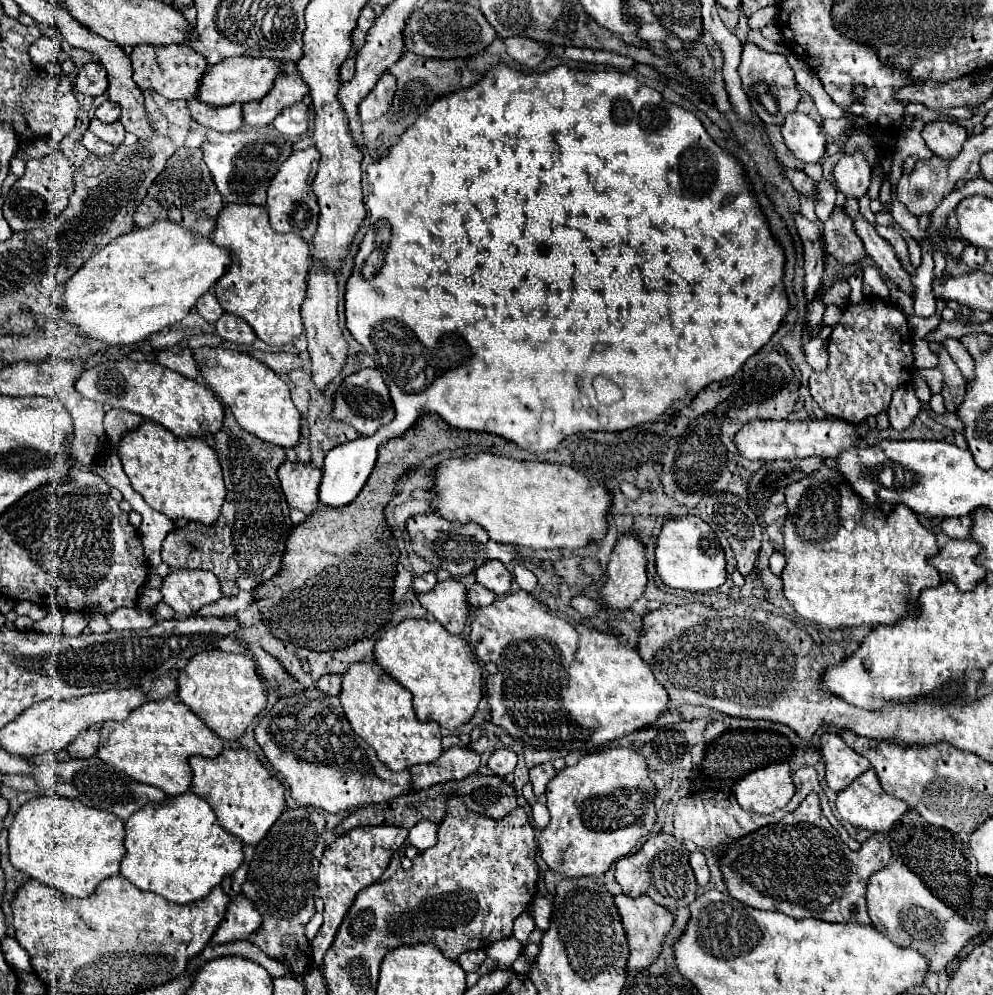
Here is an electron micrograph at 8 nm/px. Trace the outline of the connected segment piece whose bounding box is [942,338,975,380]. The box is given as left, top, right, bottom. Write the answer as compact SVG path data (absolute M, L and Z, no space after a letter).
M947 338L942 344L963 374L963 377L967 380L973 380L975 376L974 362L963 345L954 338Z

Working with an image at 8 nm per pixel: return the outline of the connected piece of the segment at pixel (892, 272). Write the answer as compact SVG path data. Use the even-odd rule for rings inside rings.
M847 200L847 212L849 212L849 216L853 218L855 230L857 230L857 234L861 236L867 254L873 258L873 262L879 266L879 270L881 270L885 276L889 276L889 280L893 280L895 284L899 284L899 288L901 288L903 292L911 294L911 290L913 290L913 286L911 286L911 274L907 274L907 272L901 268L901 264L899 264L897 256L895 256L893 246L891 246L885 238L881 238L881 236L873 230L873 226L859 214L857 200L855 200L855 202Z

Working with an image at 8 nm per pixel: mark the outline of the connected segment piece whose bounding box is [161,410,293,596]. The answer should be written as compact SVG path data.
M229 410L225 412L221 434L207 436L205 440L217 452L223 468L227 488L225 504L211 526L189 522L185 528L173 530L163 540L161 558L169 564L169 568L187 566L211 570L219 578L222 593L235 596L239 592L236 585L239 576L265 582L277 574L281 566L285 540L293 528L289 520L289 506L277 478L277 468L285 462L285 452L281 446L263 442L243 430Z

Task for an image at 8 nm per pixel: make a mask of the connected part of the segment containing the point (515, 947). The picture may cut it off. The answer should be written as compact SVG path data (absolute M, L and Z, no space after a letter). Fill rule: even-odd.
M505 938L503 942L493 942L485 950L487 958L497 962L495 970L509 970L511 964L521 956L521 952L523 952L523 946L515 938Z

